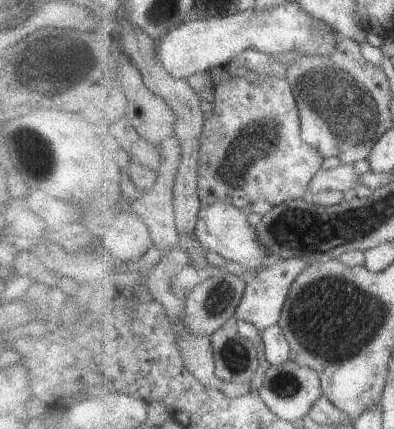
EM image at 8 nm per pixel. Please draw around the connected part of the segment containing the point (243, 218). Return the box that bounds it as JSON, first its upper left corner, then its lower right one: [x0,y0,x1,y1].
[196,200,272,269]

